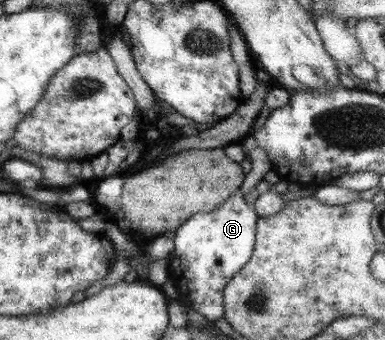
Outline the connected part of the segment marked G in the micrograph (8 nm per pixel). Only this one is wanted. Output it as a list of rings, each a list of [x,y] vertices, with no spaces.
[[[239,191],[225,200],[217,209],[207,213],[193,214],[183,225],[175,230],[174,250],[169,254],[170,276],[176,280],[175,286],[181,298],[189,298],[187,304],[195,308],[198,314],[202,314],[210,322],[215,322],[224,316],[224,287],[244,268],[251,259],[255,245],[256,225],[259,216],[255,208],[246,203],[244,195]]]

